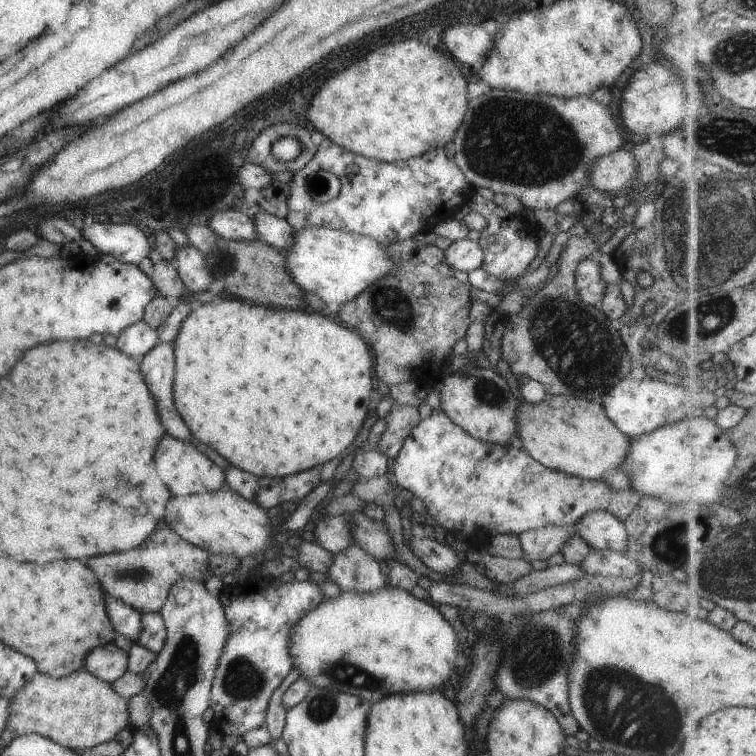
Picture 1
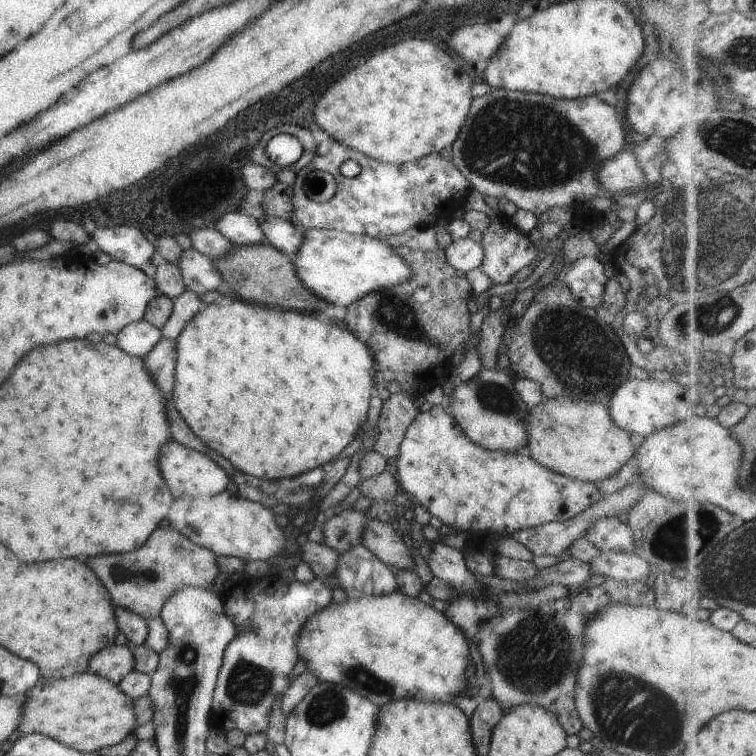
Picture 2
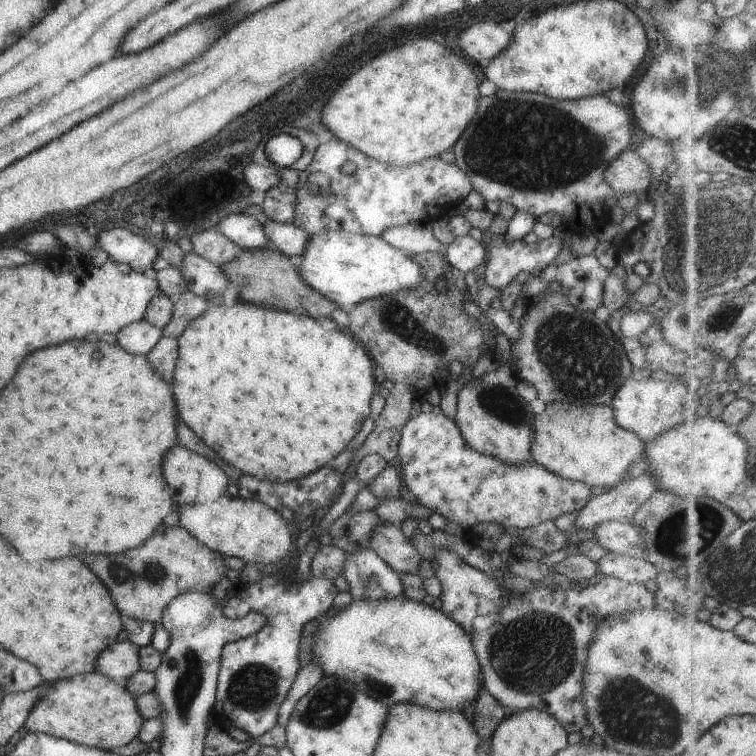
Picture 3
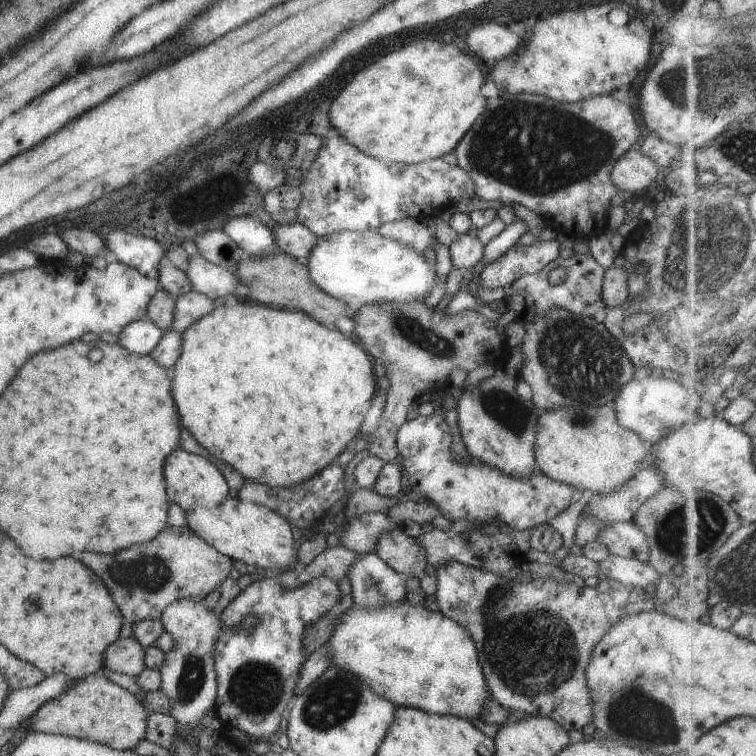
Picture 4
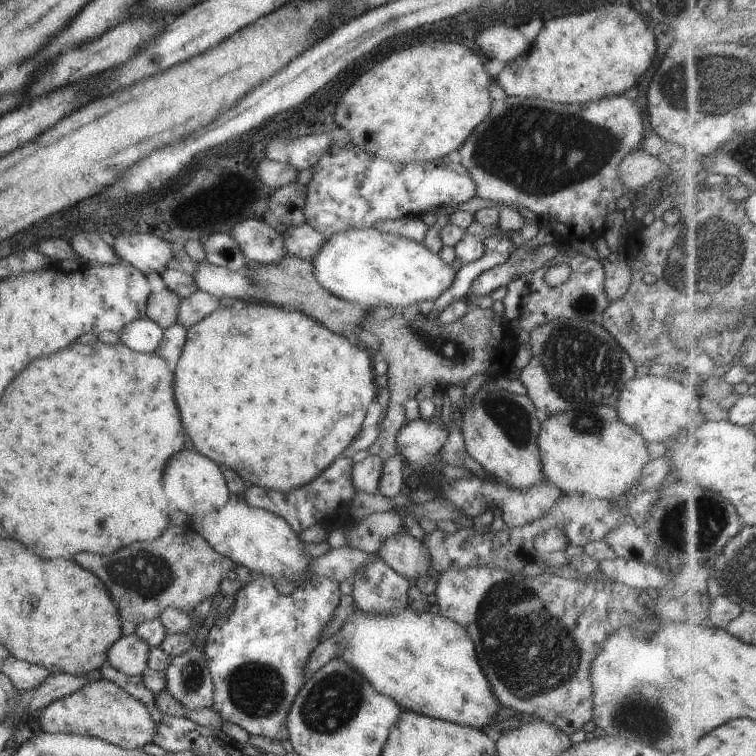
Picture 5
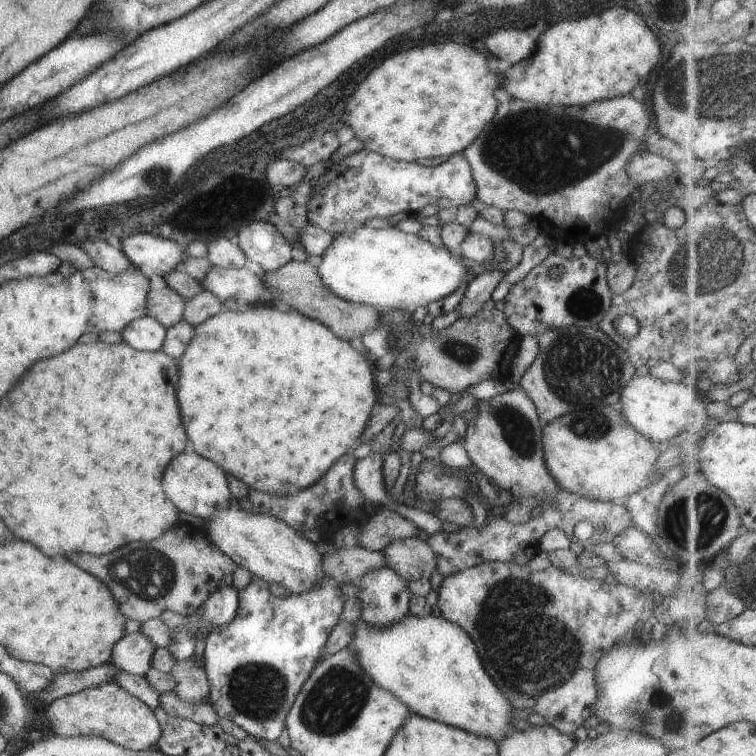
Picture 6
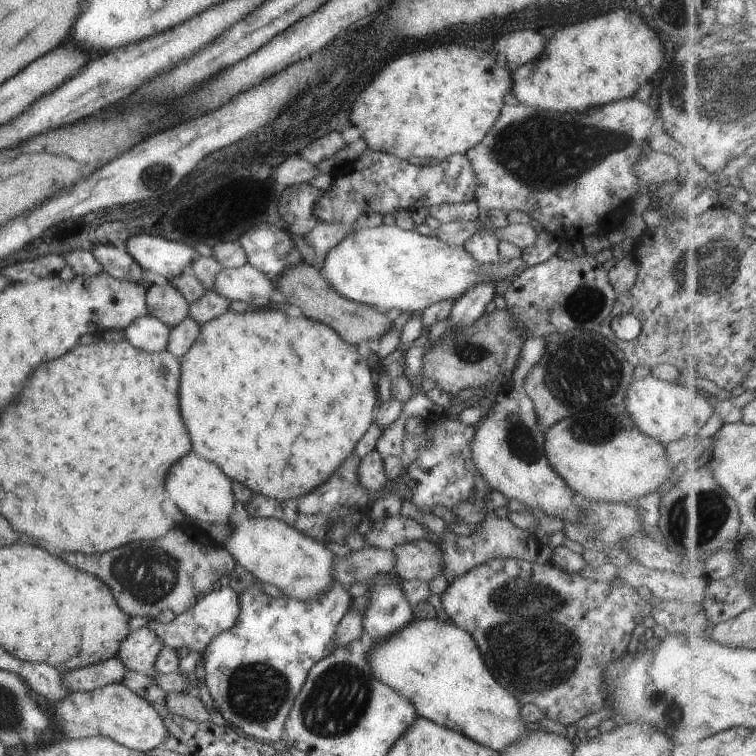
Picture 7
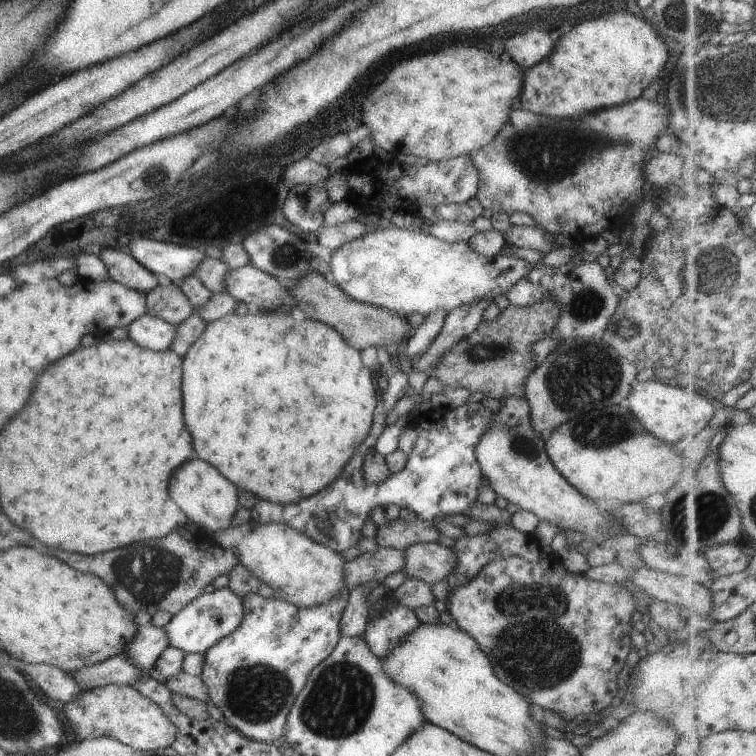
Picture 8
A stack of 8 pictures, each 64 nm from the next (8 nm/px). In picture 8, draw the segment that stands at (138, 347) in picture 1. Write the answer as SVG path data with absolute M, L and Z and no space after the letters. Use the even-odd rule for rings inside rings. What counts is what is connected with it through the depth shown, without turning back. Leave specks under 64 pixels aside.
M145 314L130 322L126 329L128 339L139 348L166 351L175 338L177 325Z

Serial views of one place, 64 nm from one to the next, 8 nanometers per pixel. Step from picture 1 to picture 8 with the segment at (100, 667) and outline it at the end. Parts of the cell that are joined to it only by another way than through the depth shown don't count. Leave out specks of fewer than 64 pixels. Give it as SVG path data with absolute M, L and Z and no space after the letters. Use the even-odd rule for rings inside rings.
M149 622L137 628L129 644L125 646L125 656L133 661L133 666L141 670L145 676L165 683L165 678L155 670L155 661L159 654L168 647L167 636L161 627L151 625Z

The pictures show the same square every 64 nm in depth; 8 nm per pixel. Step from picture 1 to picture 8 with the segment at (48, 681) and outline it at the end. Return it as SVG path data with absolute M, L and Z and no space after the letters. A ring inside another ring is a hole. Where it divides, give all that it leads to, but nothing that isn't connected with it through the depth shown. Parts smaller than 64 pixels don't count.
M109 684L79 692L75 700L63 703L61 710L76 739L109 737L142 751L169 747L175 740L175 726L165 718L161 708L131 686Z

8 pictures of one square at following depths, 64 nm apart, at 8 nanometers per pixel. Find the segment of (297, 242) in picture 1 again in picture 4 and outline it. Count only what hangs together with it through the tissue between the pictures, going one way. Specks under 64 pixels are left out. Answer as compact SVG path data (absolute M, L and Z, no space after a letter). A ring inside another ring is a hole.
M342 230L318 237L305 261L309 280L325 294L343 302L351 312L363 304L421 298L429 294L437 278L434 265L423 258L423 253L417 254L397 240L383 238L377 231Z

